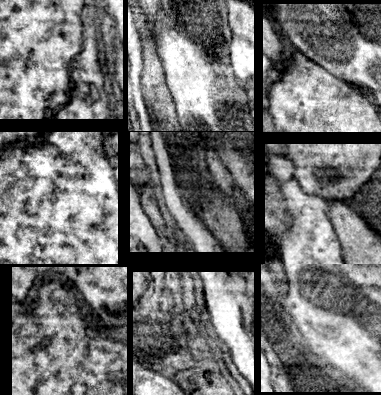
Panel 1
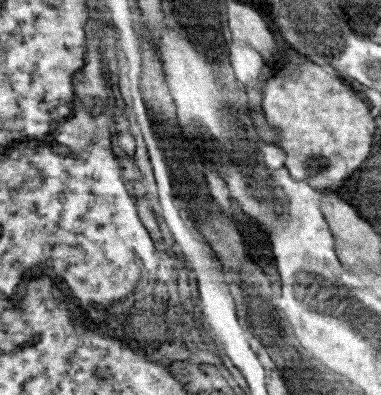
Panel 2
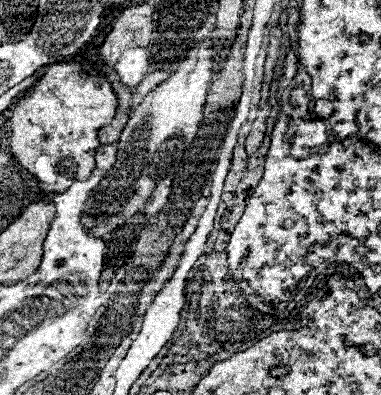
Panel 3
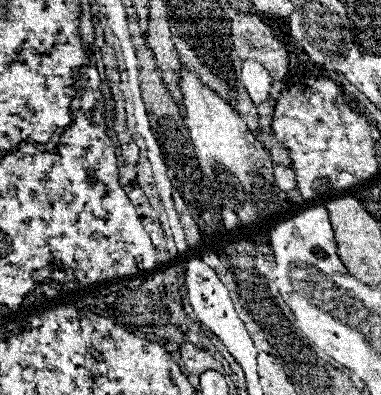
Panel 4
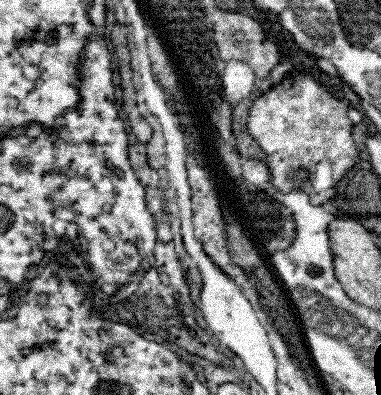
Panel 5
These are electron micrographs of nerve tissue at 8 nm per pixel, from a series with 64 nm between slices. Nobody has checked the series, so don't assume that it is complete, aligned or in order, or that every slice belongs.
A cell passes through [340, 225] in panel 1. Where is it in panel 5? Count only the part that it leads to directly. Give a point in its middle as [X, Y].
[365, 279]

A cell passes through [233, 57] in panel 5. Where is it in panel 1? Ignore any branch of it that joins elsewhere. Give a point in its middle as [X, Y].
[245, 24]

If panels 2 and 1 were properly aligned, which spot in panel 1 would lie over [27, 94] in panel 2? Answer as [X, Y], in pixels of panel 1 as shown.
[22, 81]

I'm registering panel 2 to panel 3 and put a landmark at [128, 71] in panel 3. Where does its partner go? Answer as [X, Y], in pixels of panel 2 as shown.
[252, 71]

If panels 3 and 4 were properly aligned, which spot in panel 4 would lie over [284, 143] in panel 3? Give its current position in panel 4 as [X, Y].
[101, 155]

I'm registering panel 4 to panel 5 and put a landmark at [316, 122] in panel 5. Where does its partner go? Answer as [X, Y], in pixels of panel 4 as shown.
[336, 135]

